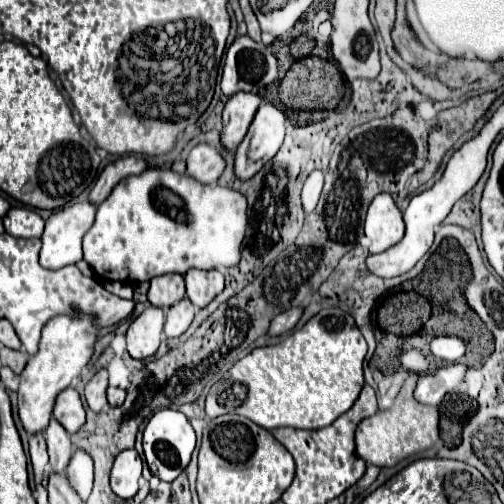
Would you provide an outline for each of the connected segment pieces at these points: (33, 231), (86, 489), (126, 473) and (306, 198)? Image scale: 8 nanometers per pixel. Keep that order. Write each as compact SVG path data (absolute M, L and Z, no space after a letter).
M10 208L2 218L4 228L14 238L40 238L44 230L44 220L30 208Z
M76 448L66 472L76 492L80 492L82 500L86 500L92 492L92 482L94 482L94 462L88 456L88 452L84 452L82 448Z
M136 448L124 450L116 456L110 474L110 486L120 498L132 498L138 492L138 480L142 476L142 458Z
M314 170L306 178L304 188L302 188L302 208L306 214L314 212L318 198L320 198L320 192L322 192L322 184L324 184L324 172L322 170Z

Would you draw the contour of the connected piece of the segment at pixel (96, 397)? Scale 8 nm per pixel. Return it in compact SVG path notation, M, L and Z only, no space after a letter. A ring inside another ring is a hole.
M100 368L100 370L92 376L92 380L86 384L86 390L84 390L86 402L88 402L88 406L90 406L94 412L102 412L104 408L108 408L106 388L108 388L108 370L106 370L106 368Z

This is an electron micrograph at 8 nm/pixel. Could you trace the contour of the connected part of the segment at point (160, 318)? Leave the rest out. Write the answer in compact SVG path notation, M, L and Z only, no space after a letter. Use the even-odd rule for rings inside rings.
M150 306L146 308L130 326L126 332L128 340L128 354L136 360L142 360L146 356L152 356L162 338L162 326L164 326L164 310Z

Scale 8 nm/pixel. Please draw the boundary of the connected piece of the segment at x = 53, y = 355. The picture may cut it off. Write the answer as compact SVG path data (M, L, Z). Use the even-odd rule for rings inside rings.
M56 316L52 318L52 322L44 326L40 348L28 360L26 368L20 374L18 416L28 436L40 434L46 430L58 392L72 386L72 382L80 376L82 368L88 364L94 350L94 342L96 342L96 332L98 330L92 326L92 320L86 316L84 318Z

